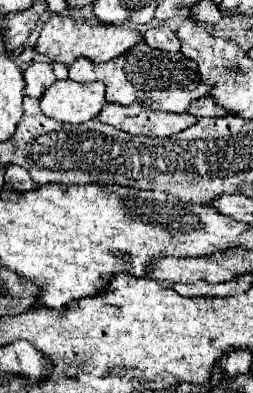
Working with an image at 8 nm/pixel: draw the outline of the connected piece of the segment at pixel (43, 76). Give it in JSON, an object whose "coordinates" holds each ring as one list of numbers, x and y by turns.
{"coordinates":[[32,64,24,70,24,94,30,98,40,98,42,92,56,82,56,76,52,72,52,64]]}

